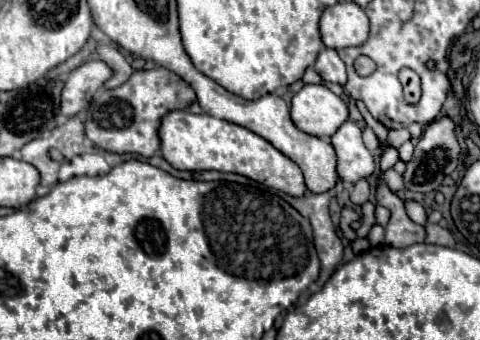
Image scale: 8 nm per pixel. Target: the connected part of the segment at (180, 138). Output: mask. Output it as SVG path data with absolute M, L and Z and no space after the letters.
M170 111L160 123L160 139L162 157L176 169L238 173L292 197L302 197L306 193L300 167L290 157L280 153L272 143L242 125L212 117L208 113L194 115L190 111Z

